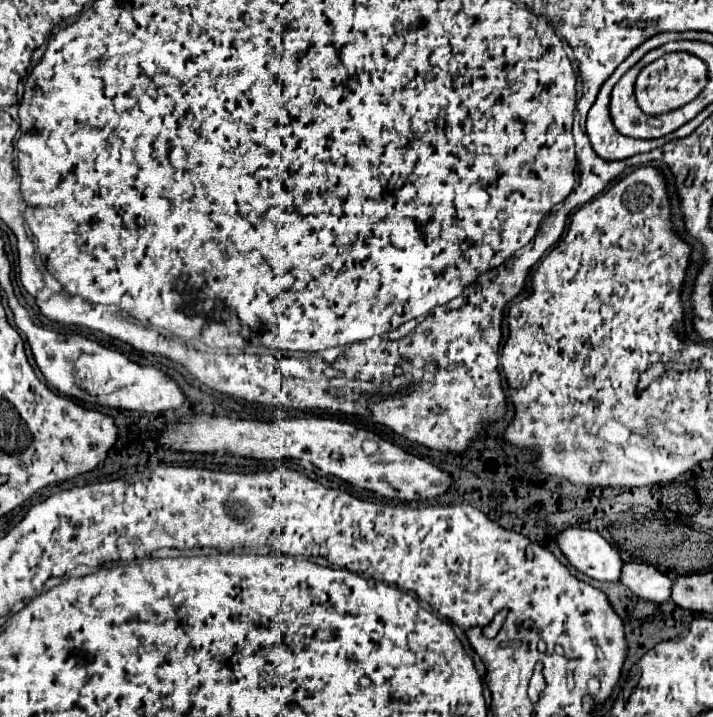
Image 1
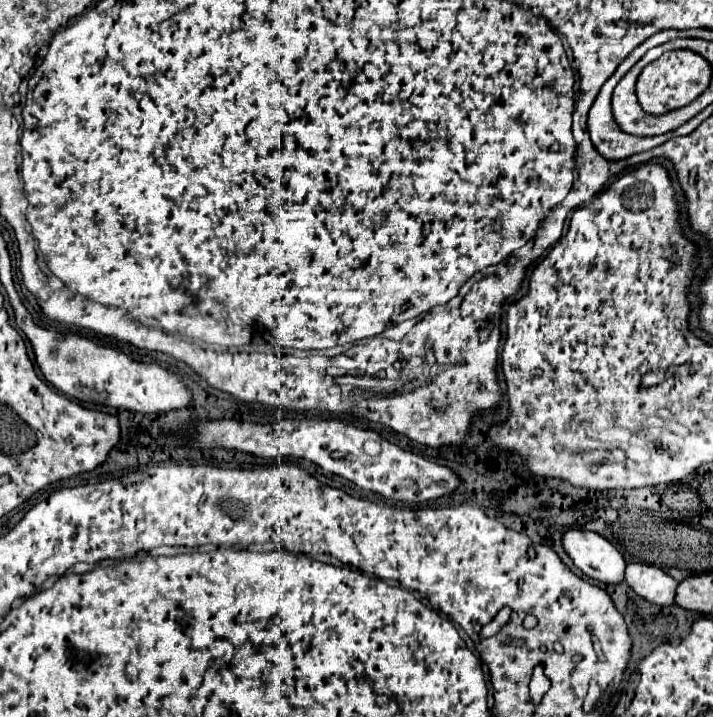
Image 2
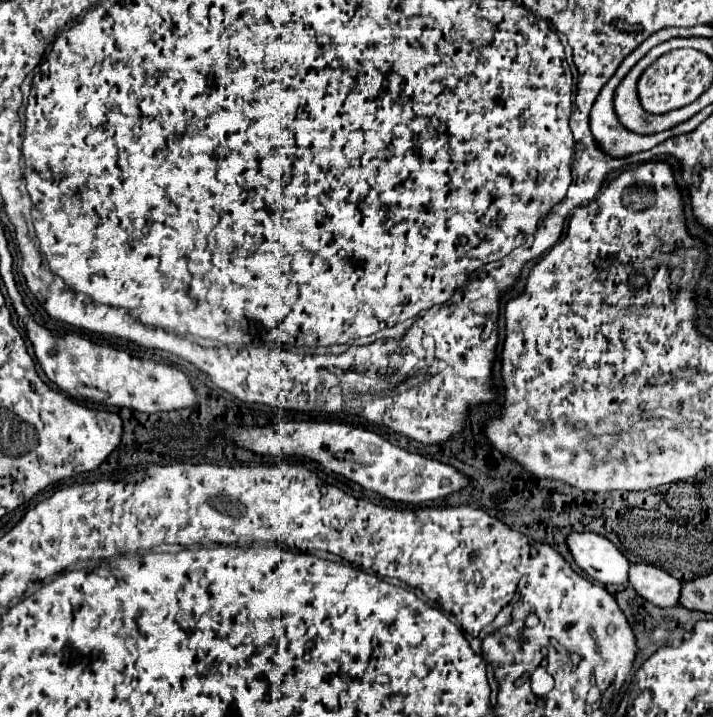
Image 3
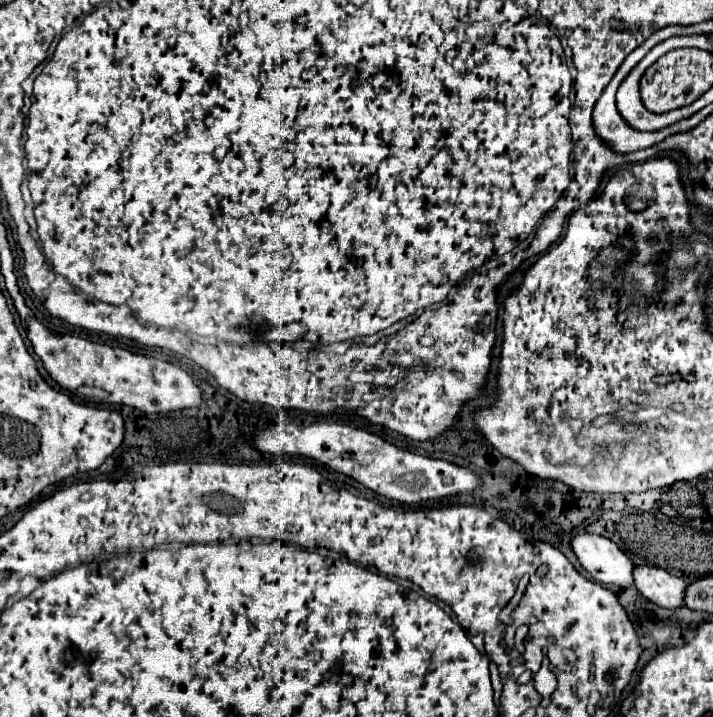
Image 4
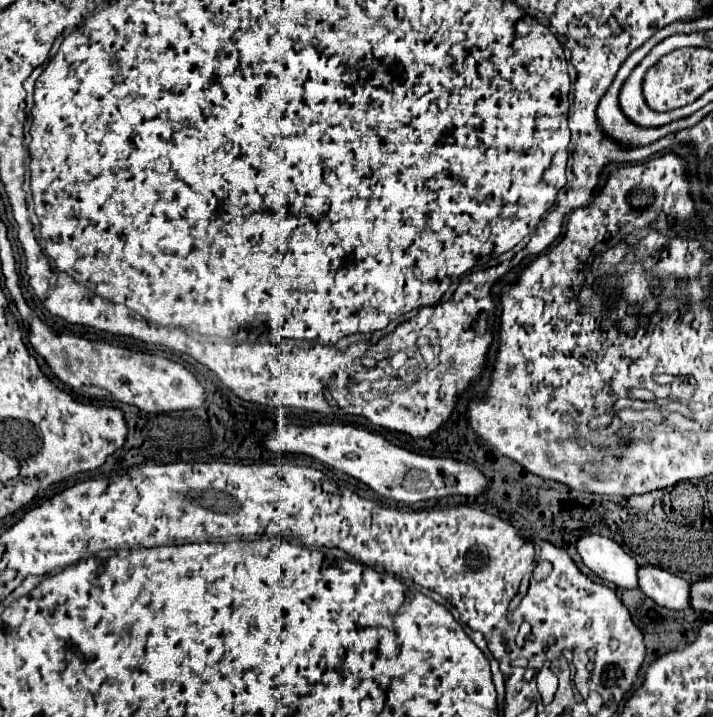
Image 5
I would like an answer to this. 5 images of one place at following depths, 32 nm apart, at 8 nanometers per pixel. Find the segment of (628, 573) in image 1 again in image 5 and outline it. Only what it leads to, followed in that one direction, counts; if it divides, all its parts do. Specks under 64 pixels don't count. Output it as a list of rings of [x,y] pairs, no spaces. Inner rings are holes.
[[[656,566],[638,568],[638,588],[658,606],[684,610],[690,608],[690,584]]]

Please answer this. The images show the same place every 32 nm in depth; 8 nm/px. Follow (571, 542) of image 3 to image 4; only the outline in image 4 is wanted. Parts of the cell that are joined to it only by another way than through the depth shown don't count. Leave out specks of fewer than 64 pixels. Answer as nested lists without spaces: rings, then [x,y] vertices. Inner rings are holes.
[[[578,534],[570,546],[590,576],[602,584],[616,584],[620,588],[632,586],[632,560],[608,538],[598,534]]]

